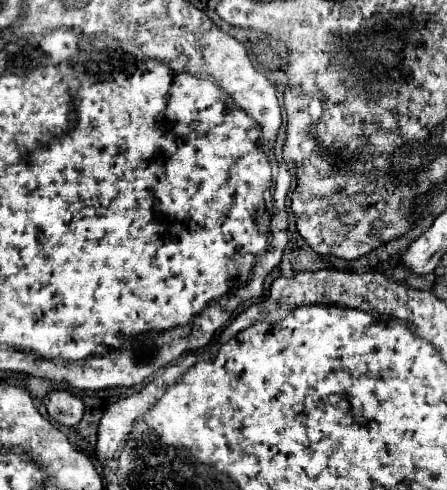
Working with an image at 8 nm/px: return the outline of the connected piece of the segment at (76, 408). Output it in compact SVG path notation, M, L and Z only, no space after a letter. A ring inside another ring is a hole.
M50 390L44 396L44 406L50 418L54 418L64 426L76 426L84 414L82 400L70 394L68 390Z

